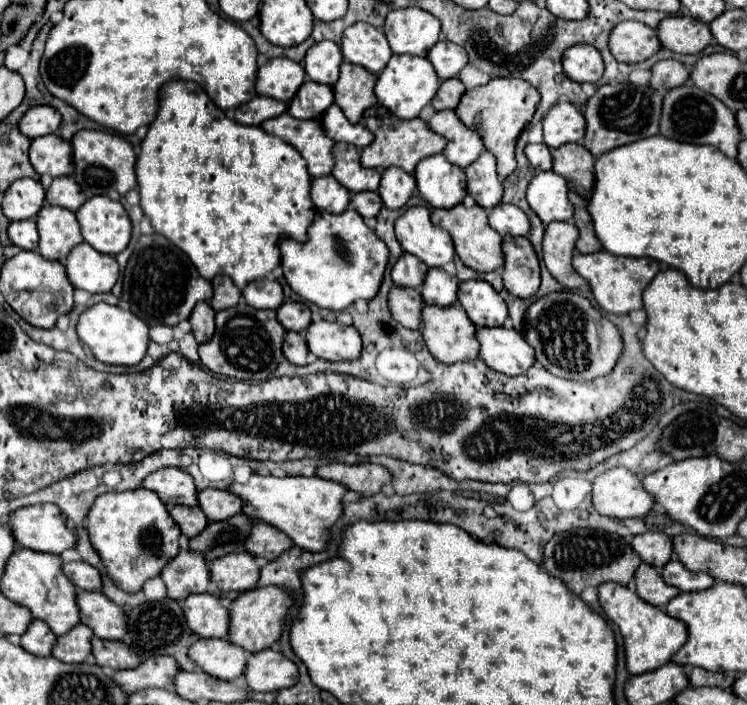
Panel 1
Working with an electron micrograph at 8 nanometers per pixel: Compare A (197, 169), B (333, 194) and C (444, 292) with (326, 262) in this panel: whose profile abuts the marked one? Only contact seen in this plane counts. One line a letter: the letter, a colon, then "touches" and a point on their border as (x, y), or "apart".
A: touches (294, 238)
B: touches (330, 212)
C: apart

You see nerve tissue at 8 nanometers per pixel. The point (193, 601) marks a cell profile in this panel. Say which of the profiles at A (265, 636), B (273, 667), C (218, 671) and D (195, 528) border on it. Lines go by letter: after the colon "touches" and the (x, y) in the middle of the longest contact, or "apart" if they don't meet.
A: touches (229, 622)
B: apart
C: touches (214, 637)
D: apart

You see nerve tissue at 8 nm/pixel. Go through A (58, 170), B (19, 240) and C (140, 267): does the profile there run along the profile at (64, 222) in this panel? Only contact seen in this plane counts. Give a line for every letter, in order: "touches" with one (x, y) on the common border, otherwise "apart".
A: apart
B: touches (37, 233)
C: apart

